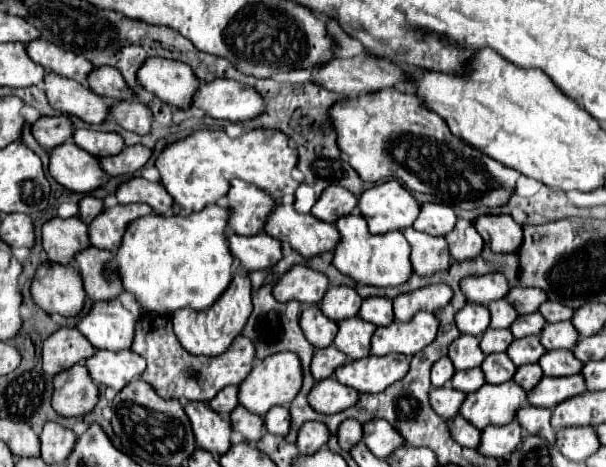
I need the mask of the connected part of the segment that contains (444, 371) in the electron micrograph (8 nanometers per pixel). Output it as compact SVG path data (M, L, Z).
M441 357L439 361L433 363L433 369L431 369L431 385L433 387L443 387L455 373L455 367L451 363L449 357Z

